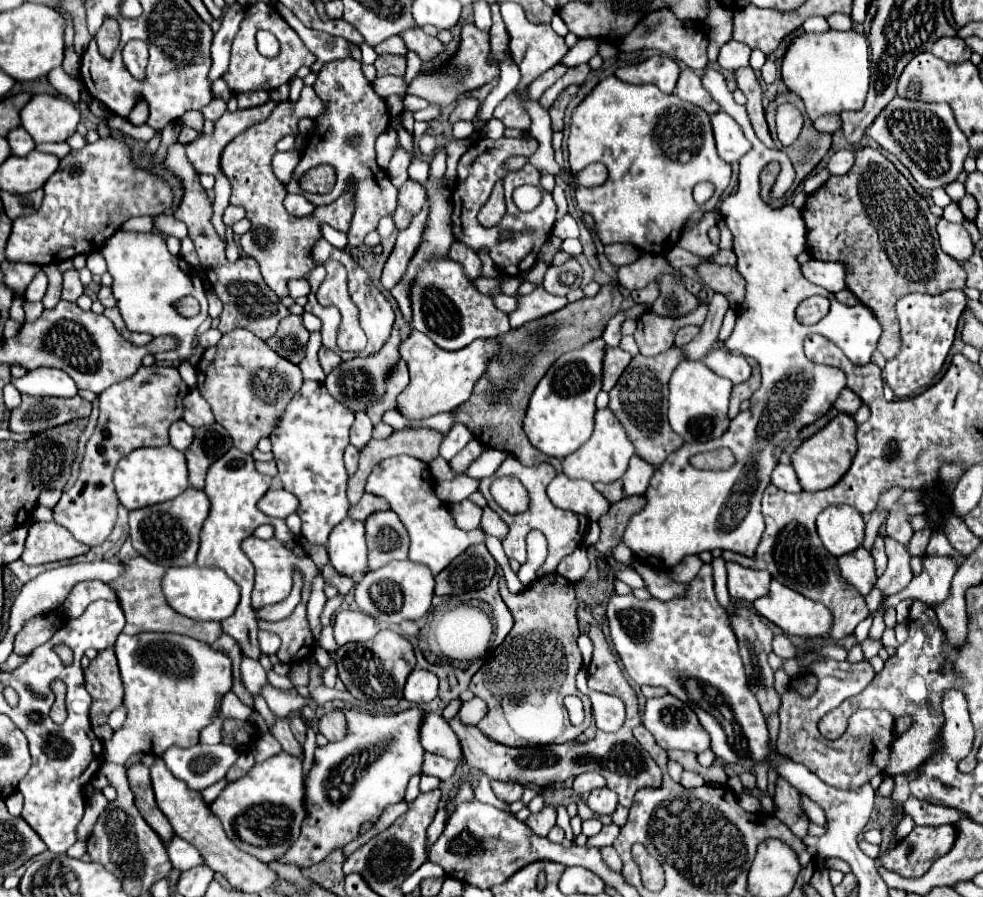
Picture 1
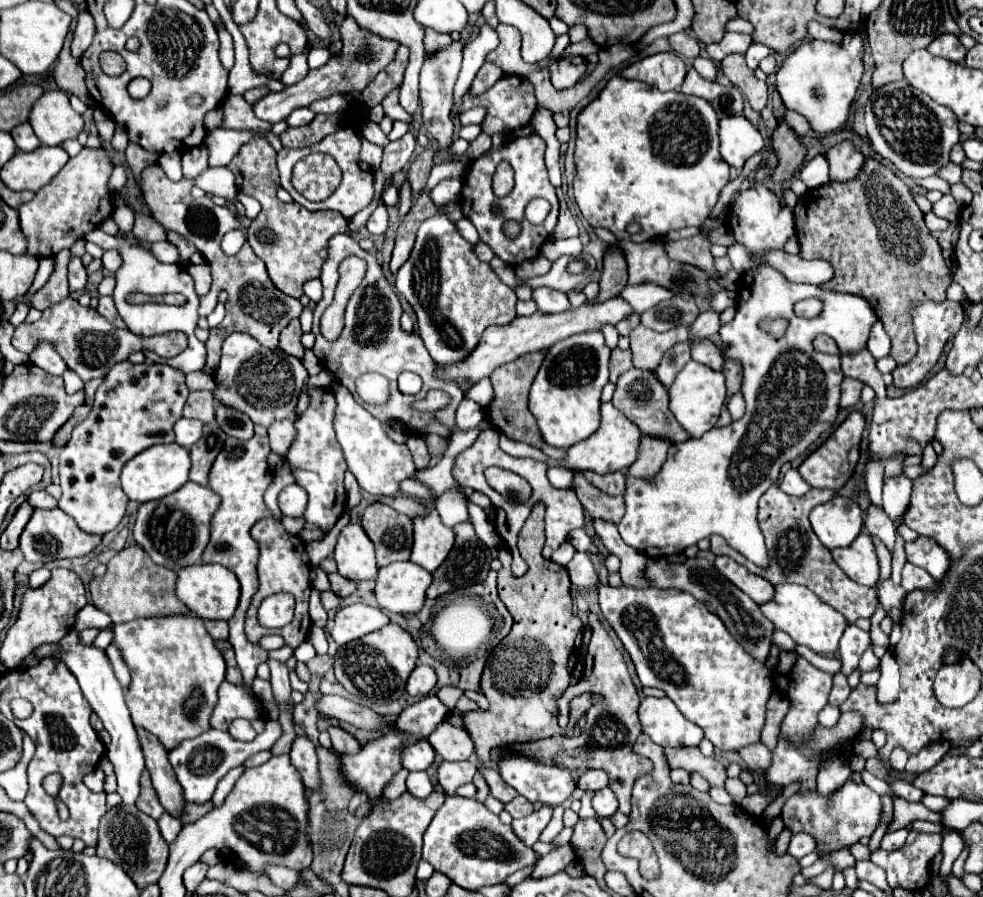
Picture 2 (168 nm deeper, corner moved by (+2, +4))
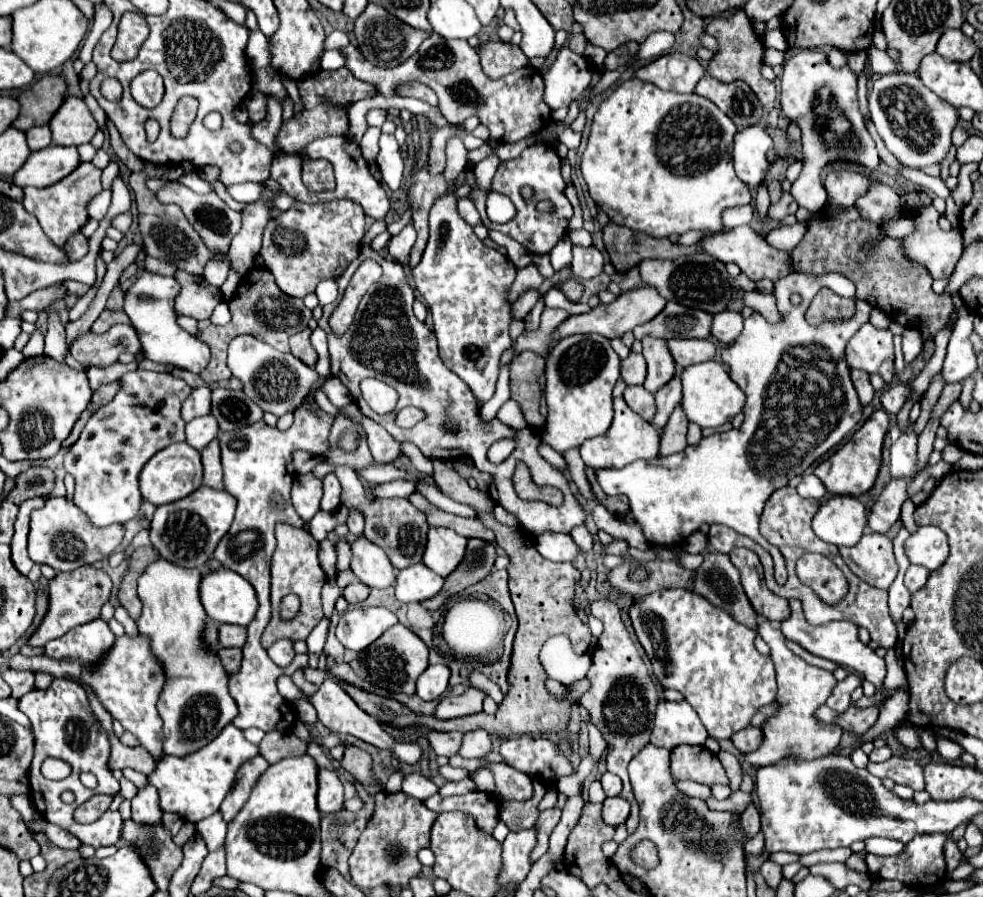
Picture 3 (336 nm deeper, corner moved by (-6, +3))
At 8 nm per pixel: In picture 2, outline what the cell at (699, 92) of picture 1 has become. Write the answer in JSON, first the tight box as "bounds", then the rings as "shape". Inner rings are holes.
{"bounds":[682,69,744,117],"shape":[[[688,69],[688,75],[682,83],[682,93],[696,95],[706,99],[718,113],[718,117],[740,115],[744,109],[744,95],[736,85],[720,85],[702,79],[694,69]]]}

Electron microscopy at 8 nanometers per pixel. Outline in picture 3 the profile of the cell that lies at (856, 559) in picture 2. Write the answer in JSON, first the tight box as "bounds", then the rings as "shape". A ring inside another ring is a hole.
{"bounds":[840,534,896,588],"shape":[[[864,534],[852,548],[840,548],[840,556],[852,572],[870,586],[888,588],[896,578],[896,560],[892,542],[884,534]]]}

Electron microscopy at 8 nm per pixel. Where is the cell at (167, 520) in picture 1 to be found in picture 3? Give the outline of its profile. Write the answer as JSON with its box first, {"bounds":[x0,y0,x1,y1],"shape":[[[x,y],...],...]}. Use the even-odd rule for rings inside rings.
{"bounds":[150,486,236,568],"shape":[[[200,486],[192,494],[182,500],[158,506],[150,524],[150,542],[158,550],[158,554],[182,568],[204,568],[204,564],[212,558],[214,548],[228,532],[234,518],[236,498],[226,490],[212,490]]]}

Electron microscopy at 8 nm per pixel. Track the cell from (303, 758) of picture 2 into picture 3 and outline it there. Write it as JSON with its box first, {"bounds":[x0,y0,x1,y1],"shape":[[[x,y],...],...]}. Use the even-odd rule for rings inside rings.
{"bounds":[318,768,344,814],"shape":[[[320,768],[318,770],[318,810],[322,814],[336,812],[342,808],[342,802],[344,802],[344,792],[336,772],[328,768]]]}

